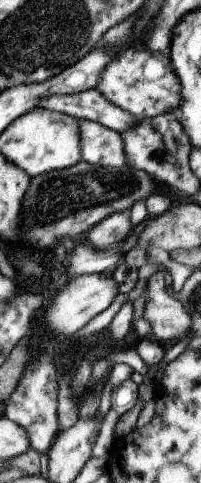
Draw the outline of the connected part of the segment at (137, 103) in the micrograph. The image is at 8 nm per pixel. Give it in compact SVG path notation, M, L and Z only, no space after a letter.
M129 46L103 69L96 87L113 105L135 115L139 120L177 112L181 105L181 81L175 75L172 61L165 53Z

